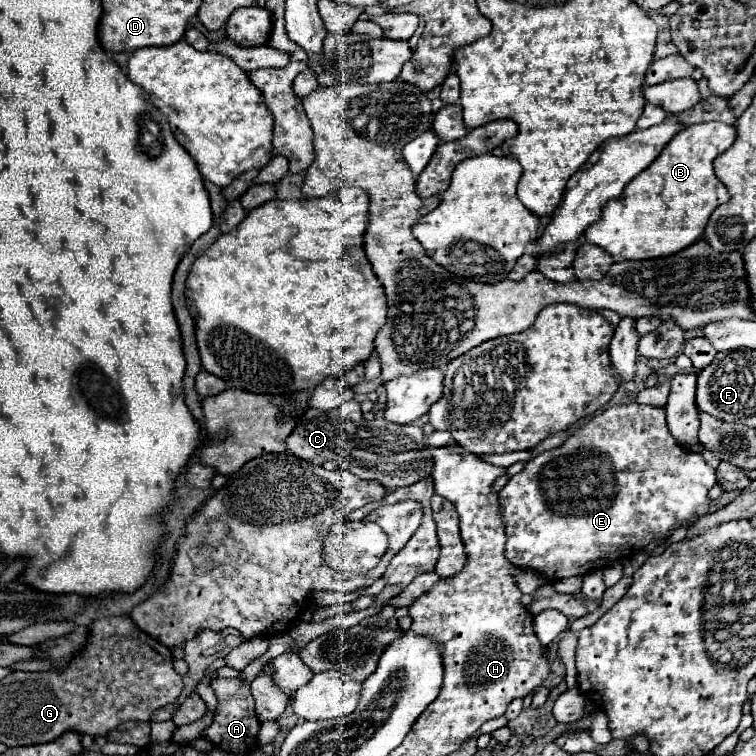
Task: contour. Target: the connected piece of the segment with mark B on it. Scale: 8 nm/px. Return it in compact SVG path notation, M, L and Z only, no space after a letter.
M723 122L695 124L677 132L653 164L627 184L623 198L605 204L601 220L585 230L585 240L623 260L669 256L699 240L711 212L729 200L727 188L713 172L713 160L735 142L735 136L735 126Z

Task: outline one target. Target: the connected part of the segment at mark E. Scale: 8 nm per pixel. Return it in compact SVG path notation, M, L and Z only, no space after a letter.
M619 404L619 406L611 406L603 412L597 412L583 428L579 428L563 446L555 448L555 450L547 450L535 458L531 458L525 468L515 474L513 478L509 478L509 482L505 484L505 488L497 494L501 500L501 518L505 520L505 536L507 536L507 544L505 544L505 558L517 566L517 568L525 568L525 570L533 570L541 576L545 576L549 582L555 580L563 580L563 578L571 578L571 576L583 576L587 572L605 568L609 560L613 560L613 554L631 554L635 550L645 548L647 544L651 544L653 540L659 538L667 538L671 536L673 530L677 530L679 522L691 524L697 518L705 516L709 512L709 508L713 506L713 500L709 500L709 490L715 486L715 470L709 468L705 464L705 460L695 454L695 452L687 452L685 448L681 448L677 444L677 440L673 440L667 422L665 422L665 408L655 408L655 406L641 406L641 404Z

